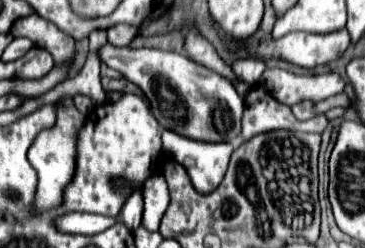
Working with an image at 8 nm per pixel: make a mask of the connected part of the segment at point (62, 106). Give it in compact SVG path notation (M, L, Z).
M67 97L59 99L55 103L55 109L57 109L55 127L49 131L43 131L37 137L37 141L33 143L33 147L29 149L29 161L39 175L39 185L37 185L37 193L35 193L35 207L39 211L53 209L63 201L63 189L71 181L73 171L75 171L75 139L84 124L84 121L79 121L79 111L75 109L73 99L67 99Z

